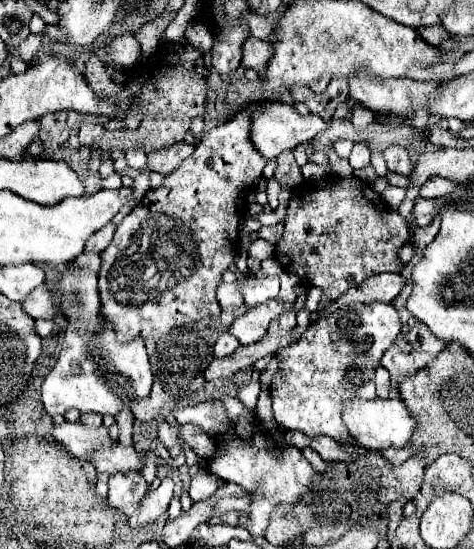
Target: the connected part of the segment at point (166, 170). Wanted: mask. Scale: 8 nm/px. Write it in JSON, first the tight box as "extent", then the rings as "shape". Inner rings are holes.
{"extent":[147,143,193,175],"shape":[[[175,143],[173,147],[161,149],[161,151],[153,151],[147,155],[147,167],[151,171],[157,171],[161,175],[169,175],[171,171],[175,171],[183,159],[187,159],[193,153],[193,145],[187,143]]]}

